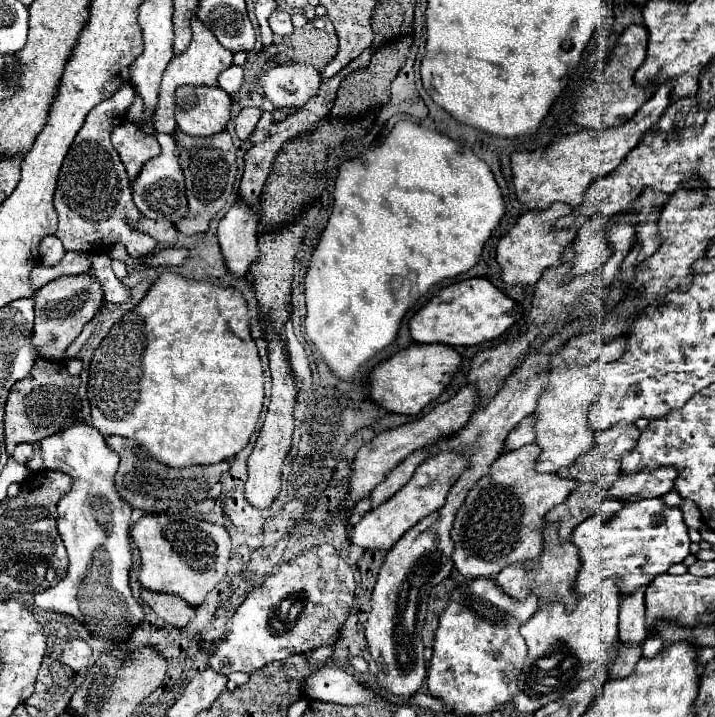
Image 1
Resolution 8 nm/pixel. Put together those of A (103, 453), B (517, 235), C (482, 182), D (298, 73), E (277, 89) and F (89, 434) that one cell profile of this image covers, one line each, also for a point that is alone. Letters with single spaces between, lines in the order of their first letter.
A F
B
C
D E

